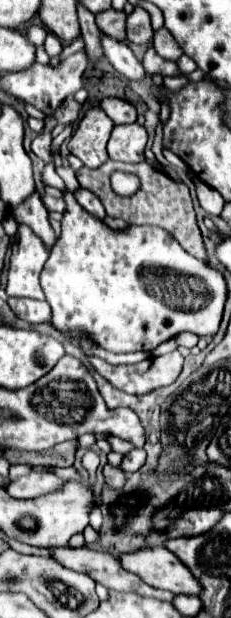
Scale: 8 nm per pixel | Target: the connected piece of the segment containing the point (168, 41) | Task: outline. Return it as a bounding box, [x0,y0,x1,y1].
[152,28,182,62]

